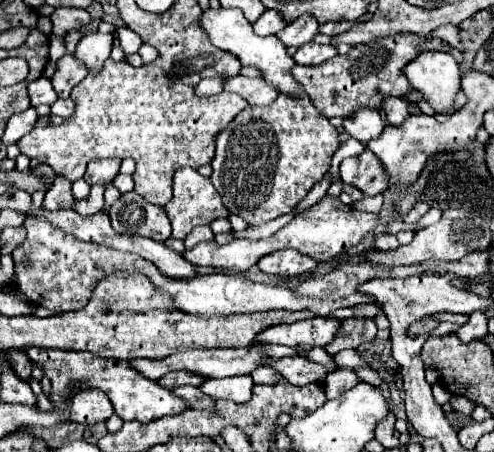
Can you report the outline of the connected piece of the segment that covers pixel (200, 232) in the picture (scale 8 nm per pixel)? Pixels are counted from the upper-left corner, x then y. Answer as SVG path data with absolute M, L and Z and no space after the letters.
M197 225L197 227L185 237L185 249L195 247L195 245L201 243L201 241L211 241L213 237L215 237L215 235L213 235L213 231L211 231L209 225Z

